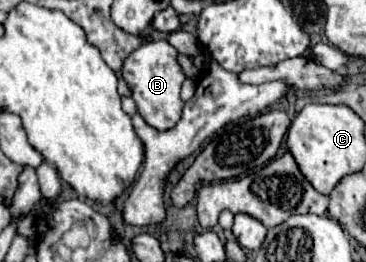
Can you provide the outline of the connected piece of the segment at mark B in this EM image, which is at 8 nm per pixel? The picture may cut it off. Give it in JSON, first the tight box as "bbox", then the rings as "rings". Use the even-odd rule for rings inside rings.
{"bbox":[123,41,185,131],"rings":[[[167,41],[143,43],[139,49],[135,49],[125,59],[123,79],[127,81],[127,85],[133,91],[133,99],[137,103],[141,117],[151,127],[165,131],[165,129],[171,129],[179,121],[181,109],[185,105],[179,97],[179,89],[181,89],[181,83],[185,81],[185,75],[177,63],[177,49],[175,47],[171,47]]]}

